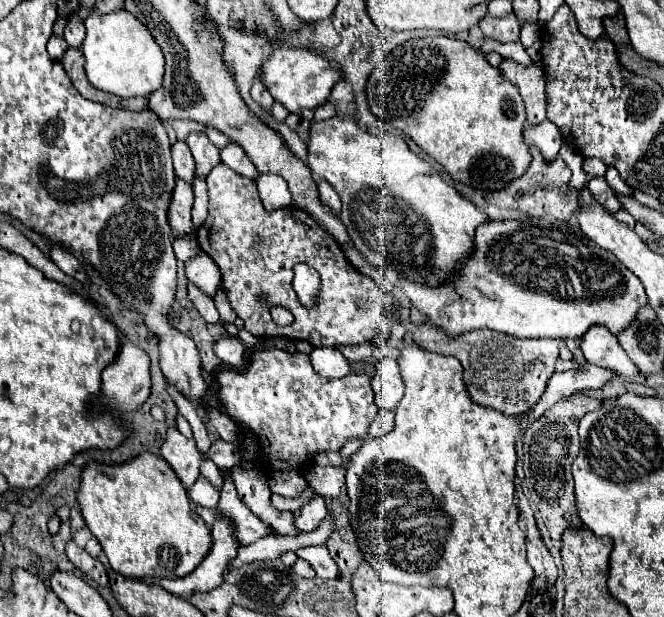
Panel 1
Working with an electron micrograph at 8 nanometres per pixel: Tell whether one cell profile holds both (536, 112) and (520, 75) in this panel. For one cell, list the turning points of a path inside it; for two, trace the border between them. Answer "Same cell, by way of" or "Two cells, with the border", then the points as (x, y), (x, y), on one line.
Same cell, by way of (534, 93)

